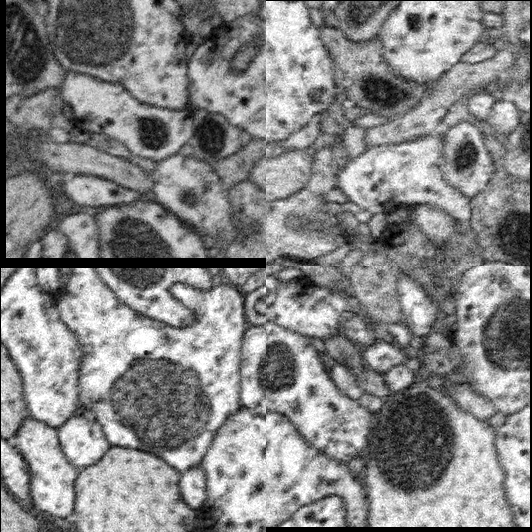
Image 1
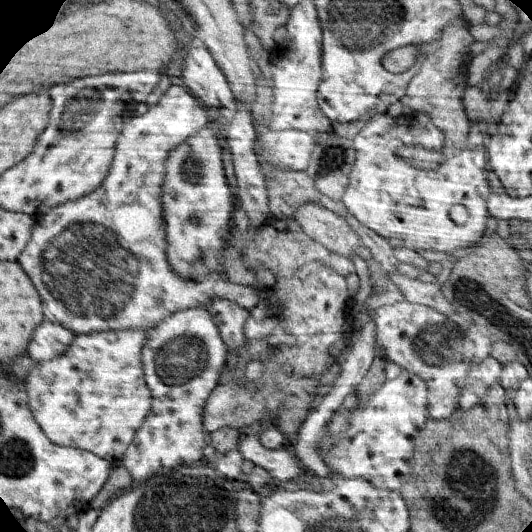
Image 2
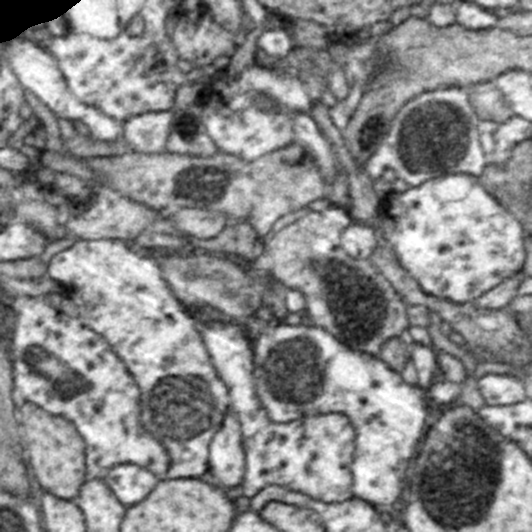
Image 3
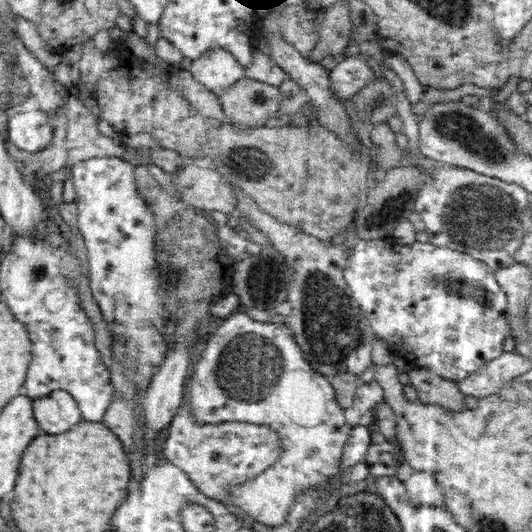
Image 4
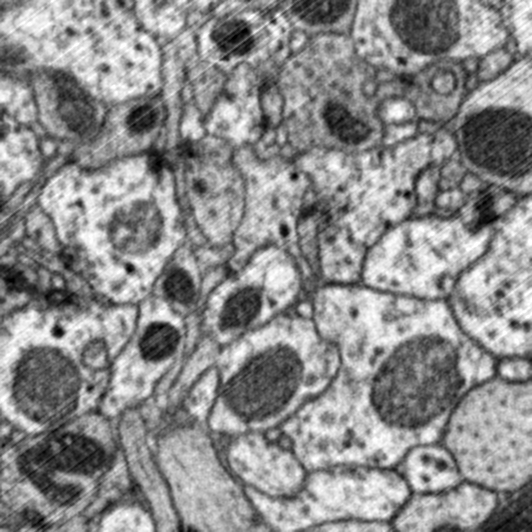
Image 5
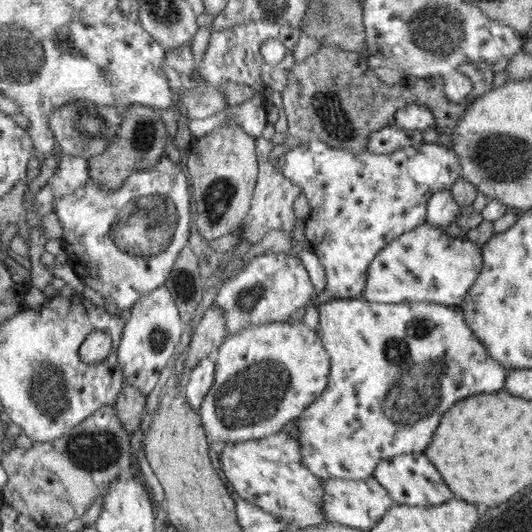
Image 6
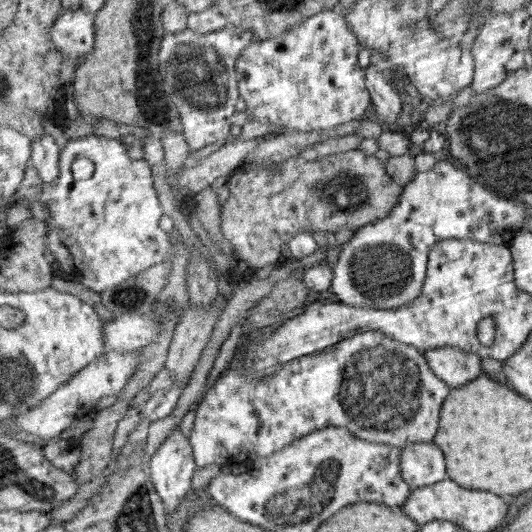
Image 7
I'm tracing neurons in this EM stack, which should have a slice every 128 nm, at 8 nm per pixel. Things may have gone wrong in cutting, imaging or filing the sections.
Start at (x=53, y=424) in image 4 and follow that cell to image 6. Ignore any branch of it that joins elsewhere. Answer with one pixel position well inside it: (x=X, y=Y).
(x=413, y=480)

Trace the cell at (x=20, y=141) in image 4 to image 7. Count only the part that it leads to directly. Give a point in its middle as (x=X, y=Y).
(x=173, y=467)

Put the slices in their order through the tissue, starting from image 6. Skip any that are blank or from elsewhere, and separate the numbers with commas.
6, 5, 1, 2, 7, 3, 4

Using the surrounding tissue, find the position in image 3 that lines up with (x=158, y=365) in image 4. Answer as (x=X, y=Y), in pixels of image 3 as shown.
(x=210, y=401)

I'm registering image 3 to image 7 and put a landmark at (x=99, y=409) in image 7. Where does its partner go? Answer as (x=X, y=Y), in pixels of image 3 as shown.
(x=79, y=151)

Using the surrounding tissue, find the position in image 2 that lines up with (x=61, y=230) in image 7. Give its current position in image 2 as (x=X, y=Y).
(x=431, y=156)

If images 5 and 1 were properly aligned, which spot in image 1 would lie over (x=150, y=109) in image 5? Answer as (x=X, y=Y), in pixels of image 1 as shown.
(x=372, y=89)

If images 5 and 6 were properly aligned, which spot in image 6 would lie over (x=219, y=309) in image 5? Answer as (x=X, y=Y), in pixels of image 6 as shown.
(x=215, y=311)

